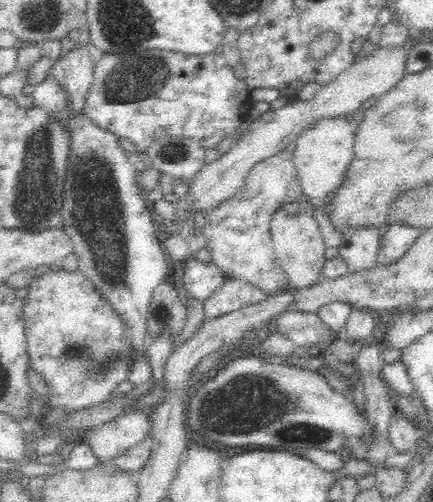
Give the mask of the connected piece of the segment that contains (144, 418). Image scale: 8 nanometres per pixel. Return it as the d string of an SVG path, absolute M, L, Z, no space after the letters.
M139 410L98 425L88 434L87 440L92 452L106 463L108 460L115 460L122 452L142 442L150 434L150 412Z

